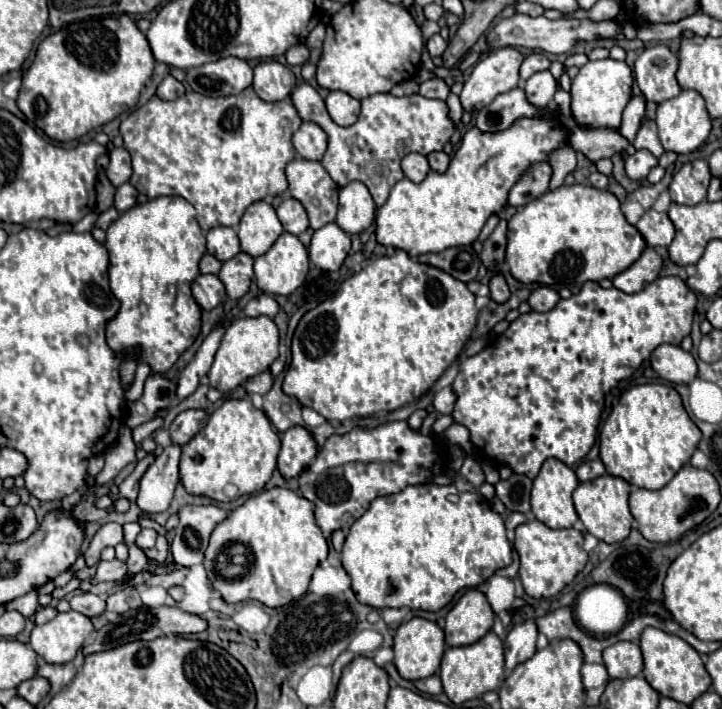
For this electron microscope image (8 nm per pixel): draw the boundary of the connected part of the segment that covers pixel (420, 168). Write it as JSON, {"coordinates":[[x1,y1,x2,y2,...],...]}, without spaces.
{"coordinates":[[409,153,409,155,405,155,403,161,401,161,401,167,403,167,405,177,411,179,413,183,421,183,421,181,427,177,427,173,429,173,429,163,427,163,427,159,425,159,423,155,419,155,419,153]]}

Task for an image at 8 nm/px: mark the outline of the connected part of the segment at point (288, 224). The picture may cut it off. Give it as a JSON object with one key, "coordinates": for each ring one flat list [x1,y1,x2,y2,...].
{"coordinates":[[285,199,279,207,277,207,277,217,283,225,283,231,291,233,291,235,301,235,307,227,307,213,303,209,303,205,297,199]]}

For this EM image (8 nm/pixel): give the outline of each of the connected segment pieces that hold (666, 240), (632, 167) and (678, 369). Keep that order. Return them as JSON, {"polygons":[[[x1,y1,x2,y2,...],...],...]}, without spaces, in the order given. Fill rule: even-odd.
{"polygons":[[[647,209,637,223,637,229,649,247,669,247,675,237,675,229,667,213,657,213,655,209]],[[641,149,641,151,637,151,635,155,629,155,629,157,625,159,625,173,627,173,631,179,639,181,639,179,645,179,647,173,649,173,655,165,657,165,657,157,653,157,649,151]],[[659,345,651,355,651,367,659,377,671,383,687,385,697,377,697,363,691,353,679,345]]]}

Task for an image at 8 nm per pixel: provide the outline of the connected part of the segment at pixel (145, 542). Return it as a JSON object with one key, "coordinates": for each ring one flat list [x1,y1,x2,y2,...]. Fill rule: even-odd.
{"coordinates":[[141,529,139,537,137,537,137,545,141,549,149,549,149,547,155,547,155,539,157,539,157,531,155,529]]}

